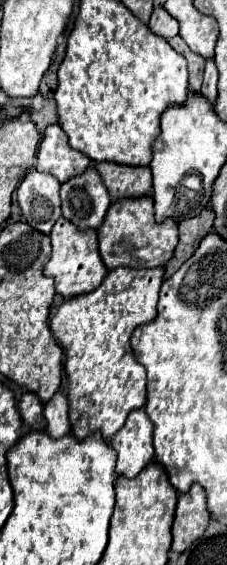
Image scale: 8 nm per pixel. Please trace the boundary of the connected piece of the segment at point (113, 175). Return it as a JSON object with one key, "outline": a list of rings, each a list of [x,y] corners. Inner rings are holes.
{"outline":[[[98,163],[96,165],[102,181],[108,187],[112,201],[122,197],[142,197],[152,193],[150,167],[132,167],[120,163]]]}

